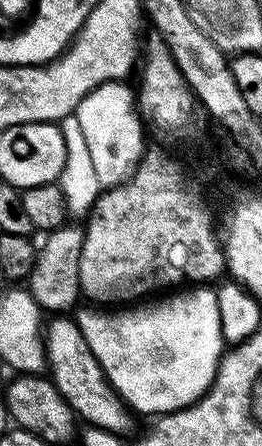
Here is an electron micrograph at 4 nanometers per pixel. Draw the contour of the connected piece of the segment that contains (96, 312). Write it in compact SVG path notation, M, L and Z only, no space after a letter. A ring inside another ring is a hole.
M190 287L187 293L174 291L163 301L150 299L133 307L122 307L117 311L103 311L98 307L86 307L76 317L78 330L84 335L92 355L106 372L110 386L135 414L158 413L165 415L175 409L185 409L205 395L214 377L218 374L218 362L224 356L224 342L221 333L219 294L210 287Z

